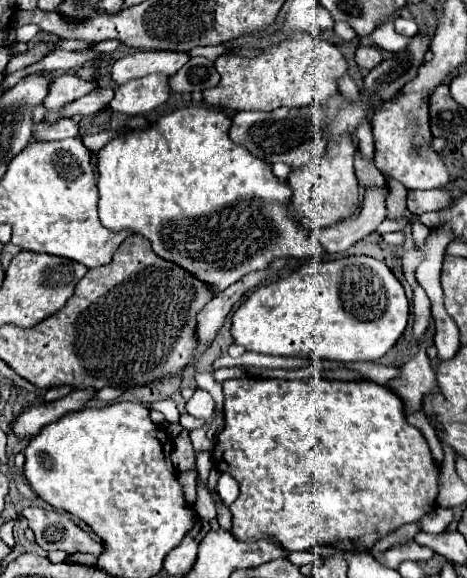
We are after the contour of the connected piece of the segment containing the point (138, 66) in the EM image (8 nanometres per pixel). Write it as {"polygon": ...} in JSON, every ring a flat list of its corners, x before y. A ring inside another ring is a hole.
{"polygon":[[141,50,131,56,119,58,111,68,111,78,117,84,125,84,133,78,141,78,147,74,175,74,189,60,183,52,167,52,167,50]]}

